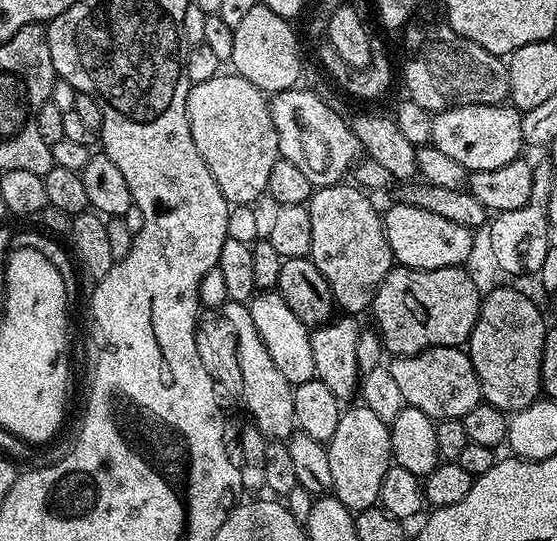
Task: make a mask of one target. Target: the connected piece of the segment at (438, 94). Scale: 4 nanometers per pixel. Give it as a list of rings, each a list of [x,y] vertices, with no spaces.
[[[411,23],[406,26],[407,42],[404,43],[403,49],[403,85],[407,88],[406,96],[410,100],[415,101],[421,107],[425,107],[428,113],[434,115],[443,109],[452,109],[458,105],[503,105],[509,97],[509,75],[507,74],[508,62],[504,58],[499,57],[496,53],[485,51],[485,47],[481,47],[477,43],[473,43],[473,39],[465,39],[465,35],[457,35],[457,31],[453,31],[450,25],[440,23],[440,25],[415,25]]]

